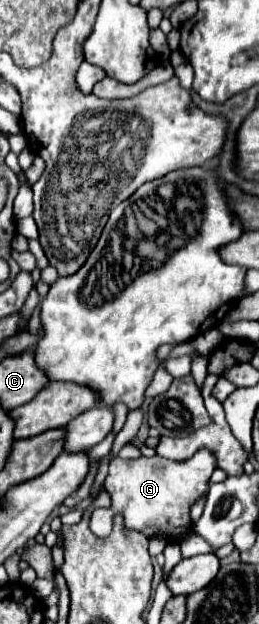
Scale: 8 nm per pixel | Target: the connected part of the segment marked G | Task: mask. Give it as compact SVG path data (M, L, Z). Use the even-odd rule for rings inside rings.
M197 451L191 459L183 463L173 463L169 459L155 457L139 457L139 459L111 459L109 475L105 479L105 489L111 495L111 509L123 515L123 523L127 531L139 531L151 539L165 537L181 543L185 534L192 530L193 523L189 519L189 511L193 503L207 495L209 479L215 471L217 461L213 459L213 451Z

